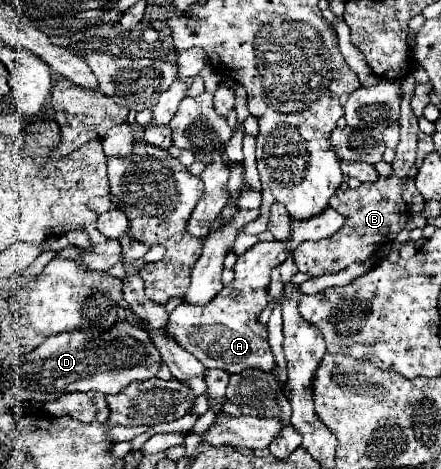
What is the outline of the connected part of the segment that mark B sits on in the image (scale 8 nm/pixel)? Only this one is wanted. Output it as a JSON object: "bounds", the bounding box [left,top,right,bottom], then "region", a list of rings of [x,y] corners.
{"bounds":[295,102,419,276],"region":[[[407,102],[407,112],[403,112],[399,126],[401,126],[401,140],[399,140],[399,146],[395,148],[397,154],[391,164],[393,176],[389,176],[389,178],[379,176],[377,182],[362,183],[357,190],[347,190],[347,192],[337,190],[333,194],[333,200],[329,200],[331,208],[349,216],[349,224],[345,224],[345,228],[341,228],[341,232],[333,234],[330,238],[317,240],[317,242],[301,242],[295,248],[295,262],[299,266],[299,272],[307,272],[311,276],[335,274],[353,262],[365,260],[381,244],[393,240],[393,236],[405,228],[405,224],[409,220],[409,212],[407,212],[407,204],[401,200],[403,178],[409,176],[409,170],[415,162],[417,132],[419,132],[417,118],[413,116],[409,102]]]}

